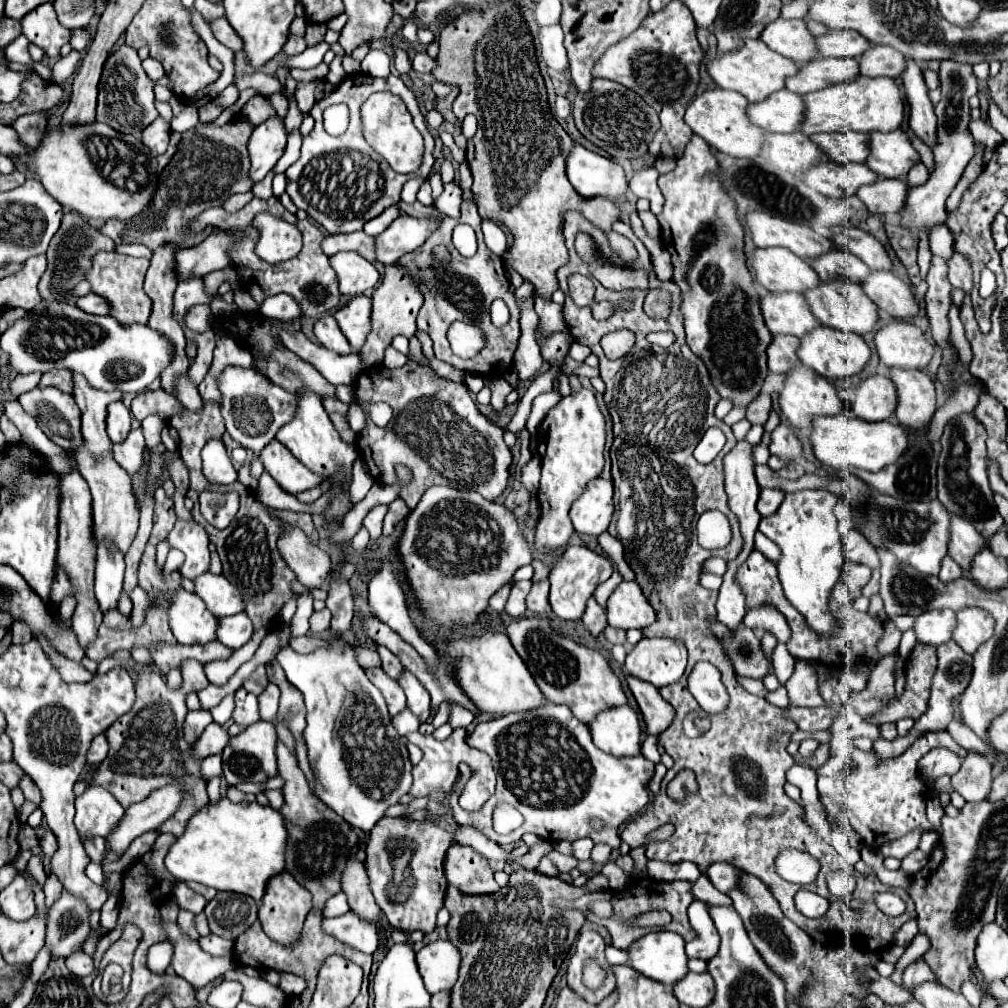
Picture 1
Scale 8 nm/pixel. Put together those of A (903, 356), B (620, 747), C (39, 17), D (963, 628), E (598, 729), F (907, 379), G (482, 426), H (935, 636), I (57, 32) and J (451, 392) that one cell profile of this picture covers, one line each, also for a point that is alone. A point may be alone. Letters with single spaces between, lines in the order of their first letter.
A
B E
C I
D
F
G J
H

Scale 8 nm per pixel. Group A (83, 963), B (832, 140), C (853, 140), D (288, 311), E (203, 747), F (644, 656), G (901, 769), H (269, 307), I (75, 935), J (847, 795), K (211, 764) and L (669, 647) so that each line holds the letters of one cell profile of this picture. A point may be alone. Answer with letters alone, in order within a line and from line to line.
A
B C
D H
E
F L
G J
I
K

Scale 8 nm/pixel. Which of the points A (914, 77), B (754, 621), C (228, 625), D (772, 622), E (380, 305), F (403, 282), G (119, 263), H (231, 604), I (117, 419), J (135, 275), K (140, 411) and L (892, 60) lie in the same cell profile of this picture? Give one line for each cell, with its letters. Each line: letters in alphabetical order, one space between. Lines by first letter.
A
B D
C
E F
G J
H
I
K
L

